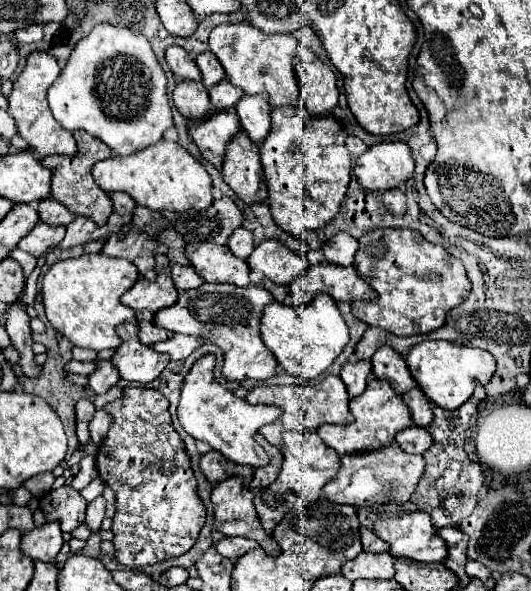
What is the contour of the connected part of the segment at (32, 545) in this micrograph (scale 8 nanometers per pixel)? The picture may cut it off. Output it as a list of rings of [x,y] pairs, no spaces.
[[[49,522],[41,528],[33,528],[31,532],[25,532],[21,538],[21,554],[25,554],[31,560],[55,562],[61,546],[63,546],[63,538],[57,522]]]

